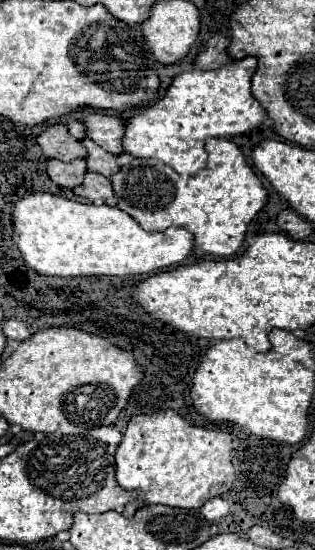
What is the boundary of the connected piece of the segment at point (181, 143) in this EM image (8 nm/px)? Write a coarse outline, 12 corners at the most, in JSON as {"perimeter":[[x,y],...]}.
{"perimeter":[[257,58],[177,74],[125,122],[123,152],[197,174],[205,138],[245,134]]}

